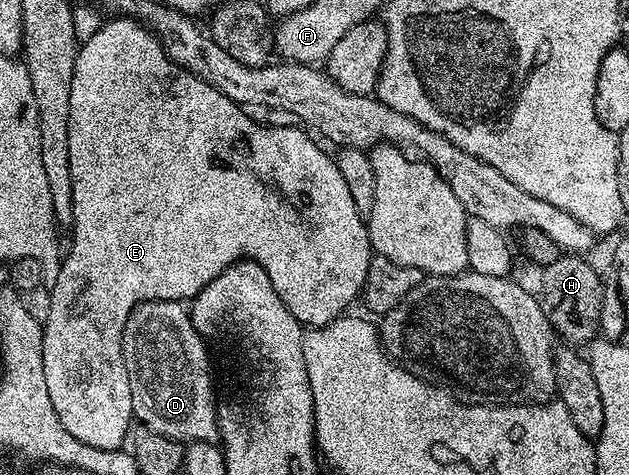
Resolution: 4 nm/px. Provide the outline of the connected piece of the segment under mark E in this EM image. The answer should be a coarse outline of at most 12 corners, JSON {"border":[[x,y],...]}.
{"border":[[133,18],[81,41],[60,426],[117,452],[136,305],[245,258],[299,325],[359,299],[335,157]]}

